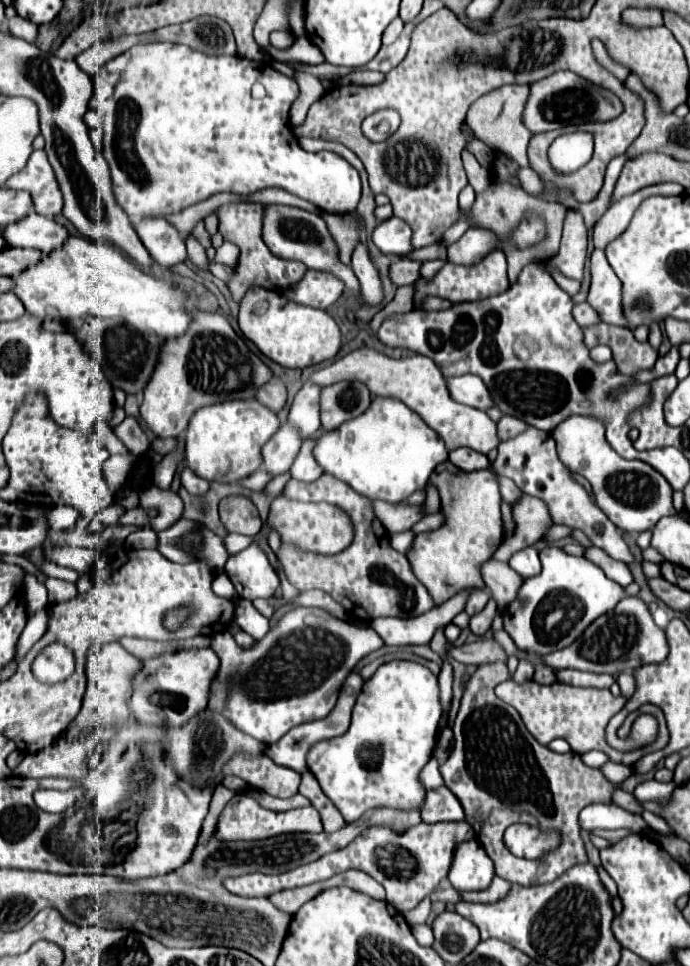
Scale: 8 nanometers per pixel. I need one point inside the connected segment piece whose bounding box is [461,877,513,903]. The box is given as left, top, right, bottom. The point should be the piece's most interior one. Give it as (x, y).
(499, 888)

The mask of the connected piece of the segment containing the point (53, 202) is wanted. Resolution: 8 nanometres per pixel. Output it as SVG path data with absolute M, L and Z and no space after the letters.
M33 151L27 167L21 173L13 175L5 183L5 187L29 191L35 203L35 211L39 215L55 217L57 213L61 213L63 197L61 197L59 185L55 181L55 175L47 161L45 151Z

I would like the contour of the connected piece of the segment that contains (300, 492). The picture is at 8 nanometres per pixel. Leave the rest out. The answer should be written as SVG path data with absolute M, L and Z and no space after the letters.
M321 475L313 483L289 479L283 489L283 497L305 503L325 501L337 505L351 515L355 525L353 543L337 555L311 553L295 547L293 543L281 543L277 559L293 587L297 587L299 591L321 589L329 593L337 603L341 603L351 617L361 621L371 621L377 617L419 617L437 607L427 587L413 575L407 557L391 547L389 533L375 517L373 503L367 497L355 493L347 483L341 483L331 475Z

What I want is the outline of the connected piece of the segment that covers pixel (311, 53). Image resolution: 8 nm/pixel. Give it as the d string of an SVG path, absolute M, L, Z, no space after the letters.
M307 37L297 39L287 49L280 50L270 45L266 51L274 60L280 62L297 61L297 63L305 63L305 65L319 65L325 61L321 51L311 41L307 41Z

